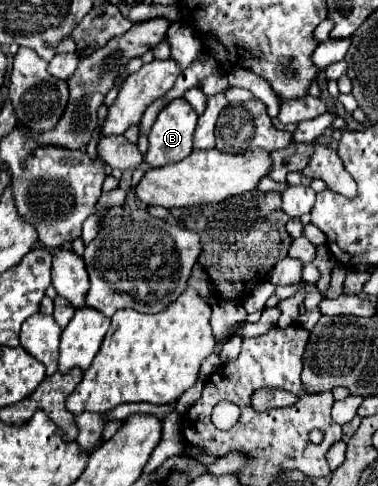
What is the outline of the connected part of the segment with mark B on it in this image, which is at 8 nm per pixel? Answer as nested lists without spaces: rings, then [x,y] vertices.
[[[183,98],[171,102],[157,116],[149,132],[149,148],[145,162],[151,168],[183,160],[193,150],[193,130],[197,126],[197,114]]]

